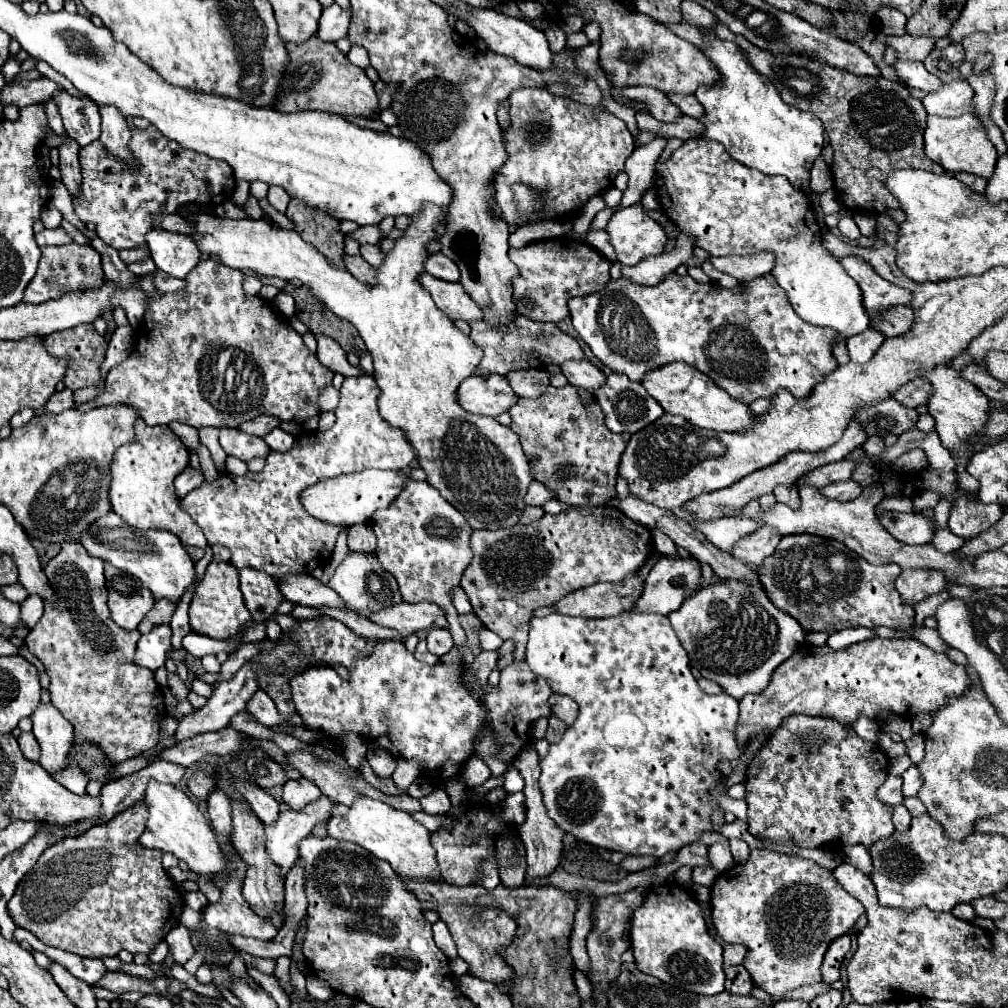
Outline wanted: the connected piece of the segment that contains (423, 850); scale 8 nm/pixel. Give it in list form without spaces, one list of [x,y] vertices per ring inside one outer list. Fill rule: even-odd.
[[[358,797],[346,817],[332,817],[326,823],[326,833],[334,839],[344,839],[368,849],[374,857],[388,861],[400,877],[416,879],[420,883],[440,883],[440,869],[430,845],[430,831],[406,811],[392,809],[370,797]]]

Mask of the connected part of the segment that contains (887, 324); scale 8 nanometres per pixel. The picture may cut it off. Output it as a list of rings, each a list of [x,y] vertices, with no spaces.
[[[898,305],[890,309],[890,313],[886,313],[886,317],[882,317],[882,321],[878,321],[874,329],[882,331],[886,337],[898,337],[898,335],[904,335],[912,327],[912,323],[914,323],[912,309]]]

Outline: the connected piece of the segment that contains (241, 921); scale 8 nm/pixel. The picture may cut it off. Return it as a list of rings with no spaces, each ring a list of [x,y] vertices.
[[[232,857],[230,859],[230,869],[228,869],[228,875],[226,875],[226,885],[222,887],[222,897],[220,897],[218,903],[208,905],[202,911],[202,917],[204,917],[208,927],[214,927],[214,929],[218,929],[222,933],[236,933],[236,935],[244,935],[244,937],[256,937],[256,939],[262,939],[262,941],[270,941],[270,939],[276,937],[278,929],[270,923],[270,919],[258,917],[250,909],[250,905],[244,901],[244,897],[242,897],[244,871],[246,871],[246,865],[242,863],[242,859],[240,857]]]

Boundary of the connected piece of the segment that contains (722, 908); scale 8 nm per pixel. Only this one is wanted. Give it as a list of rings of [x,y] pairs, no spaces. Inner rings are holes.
[[[754,849],[744,865],[734,865],[732,869],[718,875],[712,885],[712,921],[718,935],[726,943],[740,943],[746,947],[744,967],[748,969],[752,983],[766,991],[774,999],[782,999],[788,991],[822,981],[820,965],[830,943],[848,933],[848,929],[864,915],[862,903],[854,899],[842,885],[834,879],[832,871],[818,867],[814,861],[788,857],[782,853]]]

